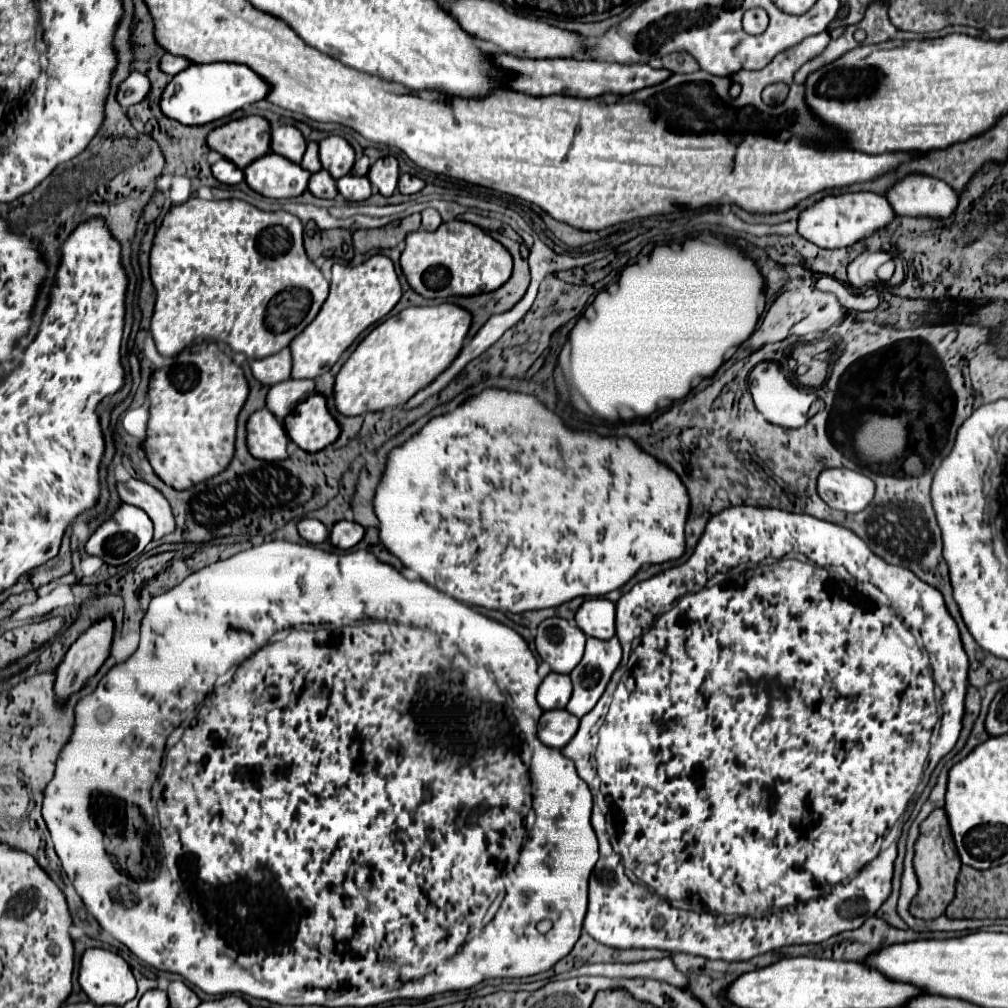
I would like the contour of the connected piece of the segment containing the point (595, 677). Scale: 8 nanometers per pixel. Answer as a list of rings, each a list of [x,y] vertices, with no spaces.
[[[590,637],[582,661],[570,673],[574,691],[566,709],[576,717],[586,715],[598,703],[620,661],[622,661],[622,647],[618,637],[606,641]]]

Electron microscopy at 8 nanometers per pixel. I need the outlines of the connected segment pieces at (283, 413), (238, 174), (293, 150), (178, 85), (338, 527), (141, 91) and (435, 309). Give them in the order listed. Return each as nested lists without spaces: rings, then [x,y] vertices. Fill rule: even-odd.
[[[290,379],[282,381],[278,385],[272,385],[266,397],[266,407],[280,419],[284,421],[290,411],[302,403],[306,397],[314,393],[316,385],[312,379]]]
[[[220,159],[218,163],[214,163],[212,165],[212,173],[220,183],[226,183],[226,185],[238,185],[238,183],[244,181],[244,171],[238,169],[228,159]]]
[[[282,125],[272,131],[270,147],[272,147],[272,153],[282,155],[294,163],[300,163],[306,151],[306,139],[294,125]]]
[[[206,63],[206,65],[190,65],[188,69],[176,73],[170,85],[164,89],[160,107],[166,117],[176,119],[184,125],[204,125],[222,117],[232,115],[244,105],[262,101],[268,97],[270,83],[258,79],[256,73],[242,63]]]
[[[338,521],[330,531],[330,541],[338,549],[352,549],[356,543],[362,541],[366,529],[356,521]]]
[[[132,71],[130,77],[118,89],[118,103],[124,109],[128,109],[130,105],[136,105],[138,101],[142,101],[146,93],[150,93],[150,79],[138,71]]]
[[[454,303],[408,307],[402,313],[382,321],[364,337],[364,341],[356,347],[356,351],[340,369],[334,385],[336,409],[342,415],[362,415],[368,411],[382,411],[386,407],[404,405],[410,397],[414,397],[414,393],[418,393],[418,389],[430,385],[442,371],[446,371],[454,363],[454,357],[458,357],[458,353],[462,351],[464,337],[468,335],[470,325],[472,313]]]

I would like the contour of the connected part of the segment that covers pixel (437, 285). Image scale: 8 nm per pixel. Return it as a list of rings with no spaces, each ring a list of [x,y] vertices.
[[[448,221],[442,223],[436,231],[414,231],[406,237],[406,249],[400,257],[402,271],[410,283],[410,287],[426,299],[446,299],[452,295],[478,295],[496,291],[502,287],[512,275],[512,255],[508,249],[484,233],[478,225],[466,221]]]

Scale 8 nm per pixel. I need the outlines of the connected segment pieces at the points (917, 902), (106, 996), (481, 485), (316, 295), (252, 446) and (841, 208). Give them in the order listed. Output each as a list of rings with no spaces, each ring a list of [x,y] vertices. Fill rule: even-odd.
[[[934,809],[928,819],[920,825],[920,839],[916,843],[916,857],[914,857],[914,867],[916,867],[916,875],[918,875],[918,883],[920,883],[920,891],[914,897],[912,905],[910,905],[910,913],[914,917],[920,919],[934,919],[940,917],[946,907],[950,905],[950,901],[954,899],[954,885],[956,885],[956,877],[958,877],[958,865],[956,869],[950,869],[946,865],[950,865],[950,861],[956,863],[956,857],[948,857],[946,849],[944,849],[944,839],[940,835],[940,821],[948,821],[946,811],[944,809]]]
[[[86,949],[82,959],[80,959],[80,973],[78,973],[78,983],[82,991],[90,997],[90,1001],[98,1007],[102,1005],[126,1005],[136,997],[136,979],[128,967],[128,963],[106,949]]]
[[[486,389],[468,399],[452,413],[434,417],[418,435],[402,447],[392,449],[382,481],[376,489],[374,511],[380,519],[380,539],[384,547],[394,553],[406,569],[414,571],[424,583],[442,593],[456,597],[466,605],[482,605],[488,609],[504,609],[512,613],[544,609],[562,605],[578,595],[602,597],[624,583],[644,563],[664,563],[678,559],[684,553],[684,523],[688,515],[688,493],[676,473],[658,463],[652,455],[640,451],[628,437],[600,437],[596,433],[580,433],[564,427],[562,419],[548,411],[536,397],[524,393],[510,393]]]
[[[192,197],[182,205],[174,205],[166,213],[150,253],[150,277],[158,293],[150,333],[158,353],[174,359],[198,339],[224,341],[248,359],[264,359],[288,347],[314,321],[328,297],[328,281],[304,251],[302,229],[298,217],[286,211],[268,213],[238,199],[204,201]]]
[[[260,409],[248,419],[248,449],[254,457],[282,461],[288,457],[288,443],[284,425],[268,409]]]
[[[868,191],[844,193],[838,197],[830,195],[800,213],[798,233],[822,249],[842,249],[842,247],[852,247],[854,243],[874,235],[878,229],[882,229],[882,225],[890,225],[894,217],[896,213],[884,195]]]

